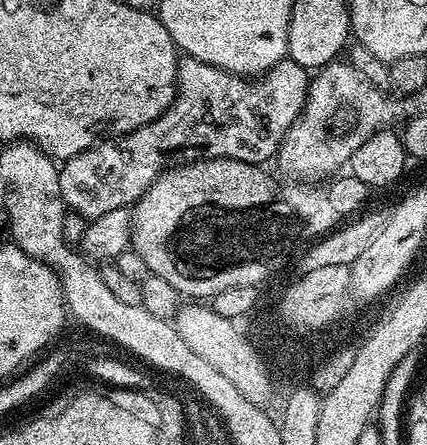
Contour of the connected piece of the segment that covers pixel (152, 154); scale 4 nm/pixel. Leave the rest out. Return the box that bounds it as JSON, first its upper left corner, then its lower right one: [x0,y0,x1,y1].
[59,57,311,221]

